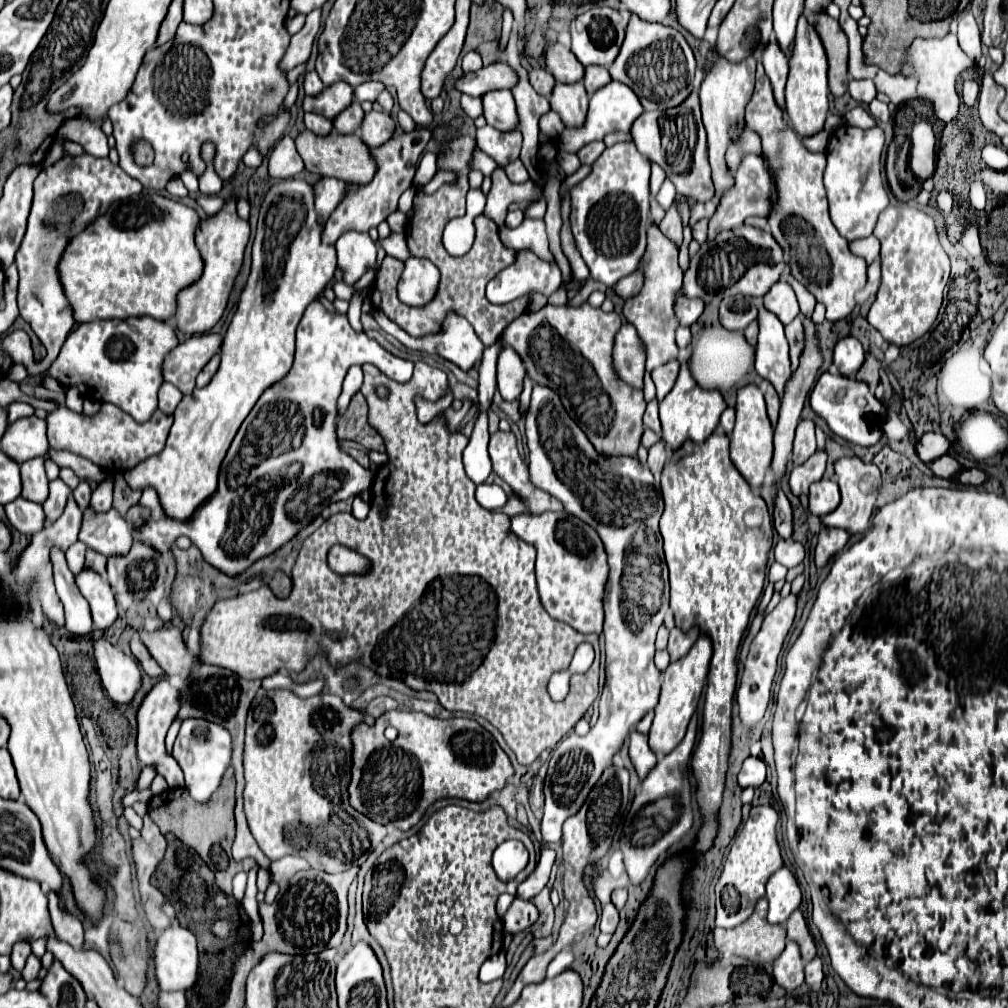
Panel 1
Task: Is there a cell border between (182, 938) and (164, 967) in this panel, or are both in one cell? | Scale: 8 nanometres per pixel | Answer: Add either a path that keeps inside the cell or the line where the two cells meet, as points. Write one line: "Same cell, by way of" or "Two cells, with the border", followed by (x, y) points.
Same cell, by way of (176, 953)

